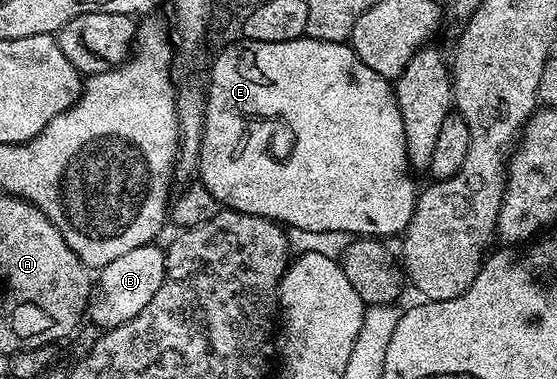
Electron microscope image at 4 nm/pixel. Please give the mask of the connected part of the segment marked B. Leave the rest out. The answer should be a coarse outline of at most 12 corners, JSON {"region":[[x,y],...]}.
{"region":[[150,242],[99,268],[86,315],[100,329],[138,317],[165,252]]}

